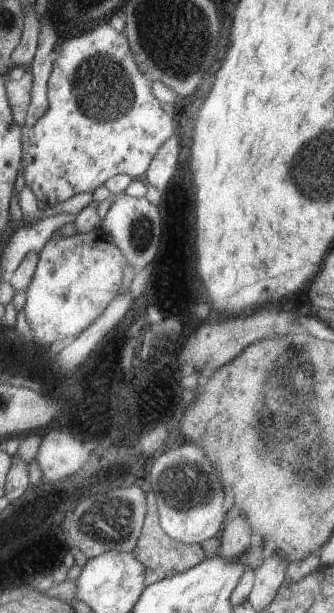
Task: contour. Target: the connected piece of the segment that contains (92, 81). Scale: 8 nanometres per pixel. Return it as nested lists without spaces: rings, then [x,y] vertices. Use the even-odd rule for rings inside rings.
[[[109,19],[101,20],[91,30],[81,36],[73,37],[66,40],[61,44],[61,49],[57,59],[53,61],[52,71],[47,81],[47,98],[48,109],[46,113],[41,115],[41,118],[37,120],[35,126],[23,126],[22,138],[23,138],[23,178],[25,179],[25,185],[31,189],[35,194],[40,205],[53,205],[55,202],[65,202],[69,200],[75,194],[80,192],[94,192],[96,188],[99,188],[109,178],[117,174],[127,174],[132,179],[137,179],[143,173],[147,172],[149,165],[165,140],[169,140],[171,136],[175,135],[176,127],[173,124],[173,117],[169,116],[167,112],[163,111],[162,102],[159,102],[155,96],[154,91],[151,90],[151,82],[141,74],[141,70],[137,68],[137,62],[133,60],[133,54],[129,48],[129,42],[124,32],[116,30],[111,26]]]

